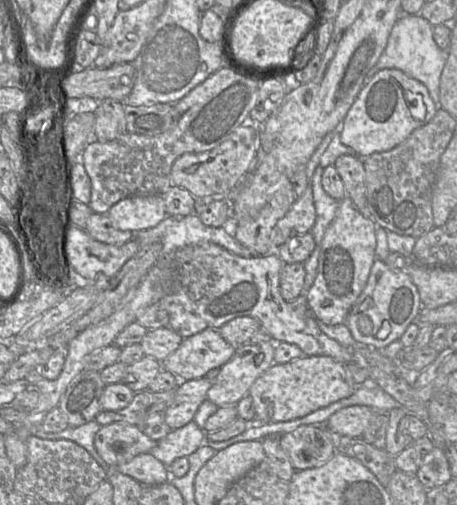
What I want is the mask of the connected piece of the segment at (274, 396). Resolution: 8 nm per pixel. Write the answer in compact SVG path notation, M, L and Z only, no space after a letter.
M304 355L286 363L273 363L252 384L249 395L261 423L286 422L347 398L355 391L344 365L329 356Z

